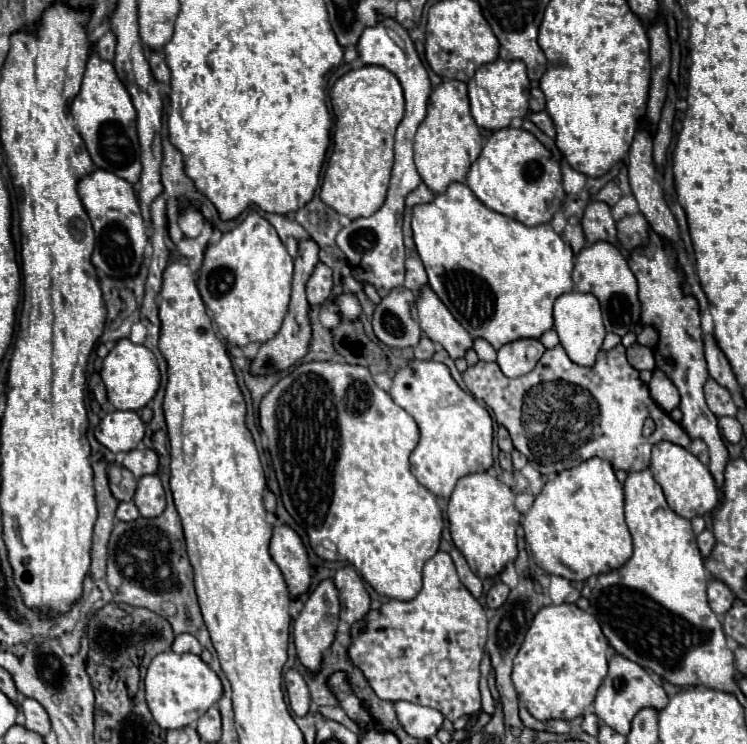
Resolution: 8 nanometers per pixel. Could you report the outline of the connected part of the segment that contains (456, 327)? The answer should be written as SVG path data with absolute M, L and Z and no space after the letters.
M424 285L416 297L416 309L420 319L420 329L436 343L440 343L452 359L464 357L466 349L472 347L474 339L470 333L454 319L448 307L438 299L438 295Z

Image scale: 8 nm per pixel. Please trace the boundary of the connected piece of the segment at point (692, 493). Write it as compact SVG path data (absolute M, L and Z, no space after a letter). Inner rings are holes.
M662 441L662 443L654 445L650 471L652 471L654 479L660 483L670 509L674 513L678 513L680 517L686 517L686 519L702 517L718 505L718 489L716 489L716 481L714 481L712 473L688 449L676 445L676 443L670 443L670 441Z

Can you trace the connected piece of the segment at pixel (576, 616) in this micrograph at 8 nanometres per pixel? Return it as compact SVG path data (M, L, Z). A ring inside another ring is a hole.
M570 603L542 607L542 611L538 611L538 615L534 617L526 633L526 639L514 659L512 681L518 691L520 703L540 721L550 721L550 719L570 721L574 717L580 717L594 703L594 695L608 673L607 653L608 639L604 637L600 623L590 613Z

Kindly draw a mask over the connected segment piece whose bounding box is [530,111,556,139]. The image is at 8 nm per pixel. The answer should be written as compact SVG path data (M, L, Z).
M540 111L540 113L532 113L530 115L530 119L534 121L534 125L540 129L540 131L544 131L548 137L556 137L556 131L554 131L554 123L552 123L552 119L550 119L550 115L546 113L546 111Z

